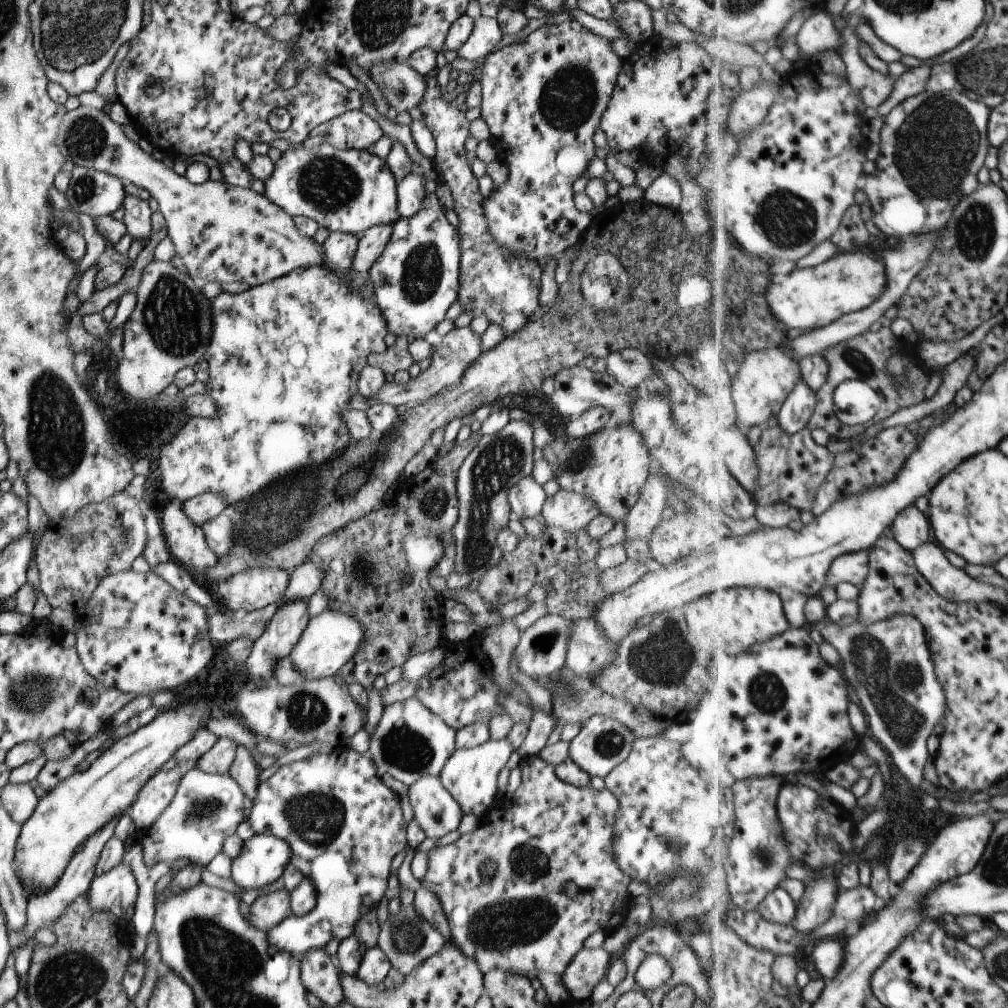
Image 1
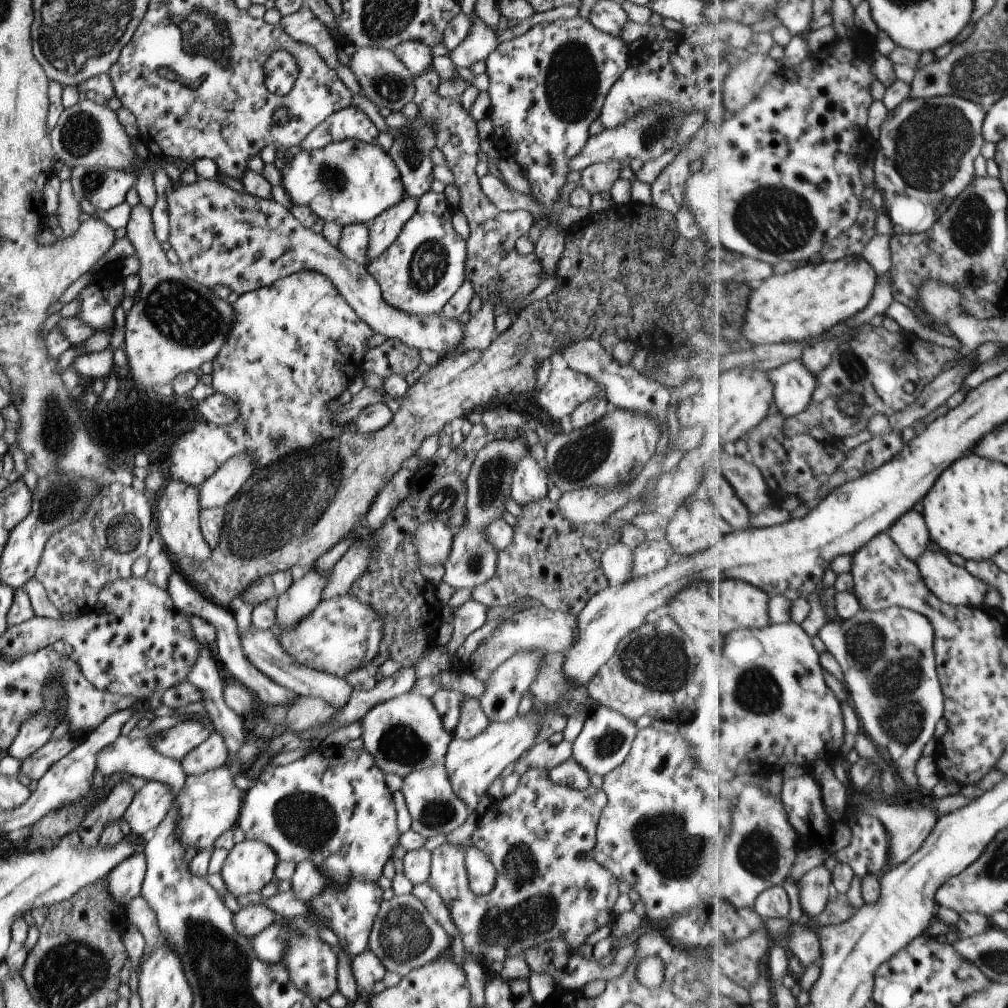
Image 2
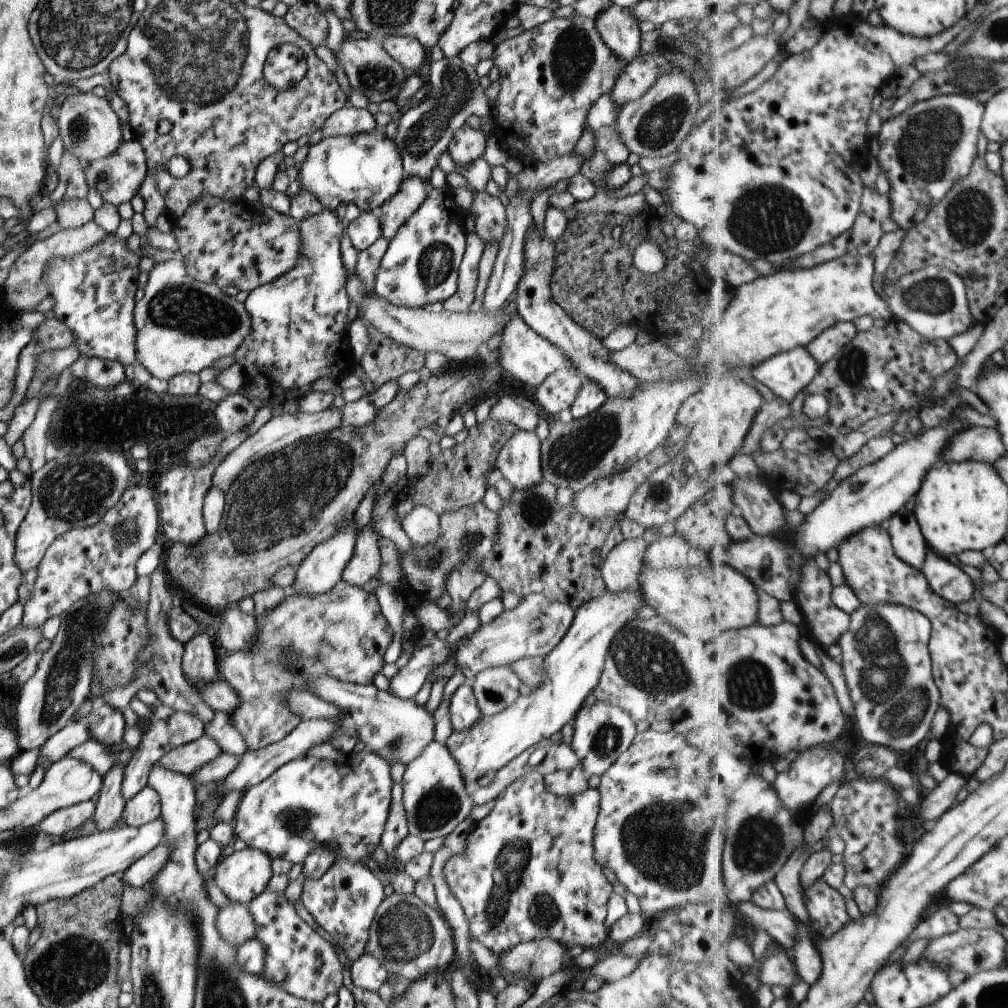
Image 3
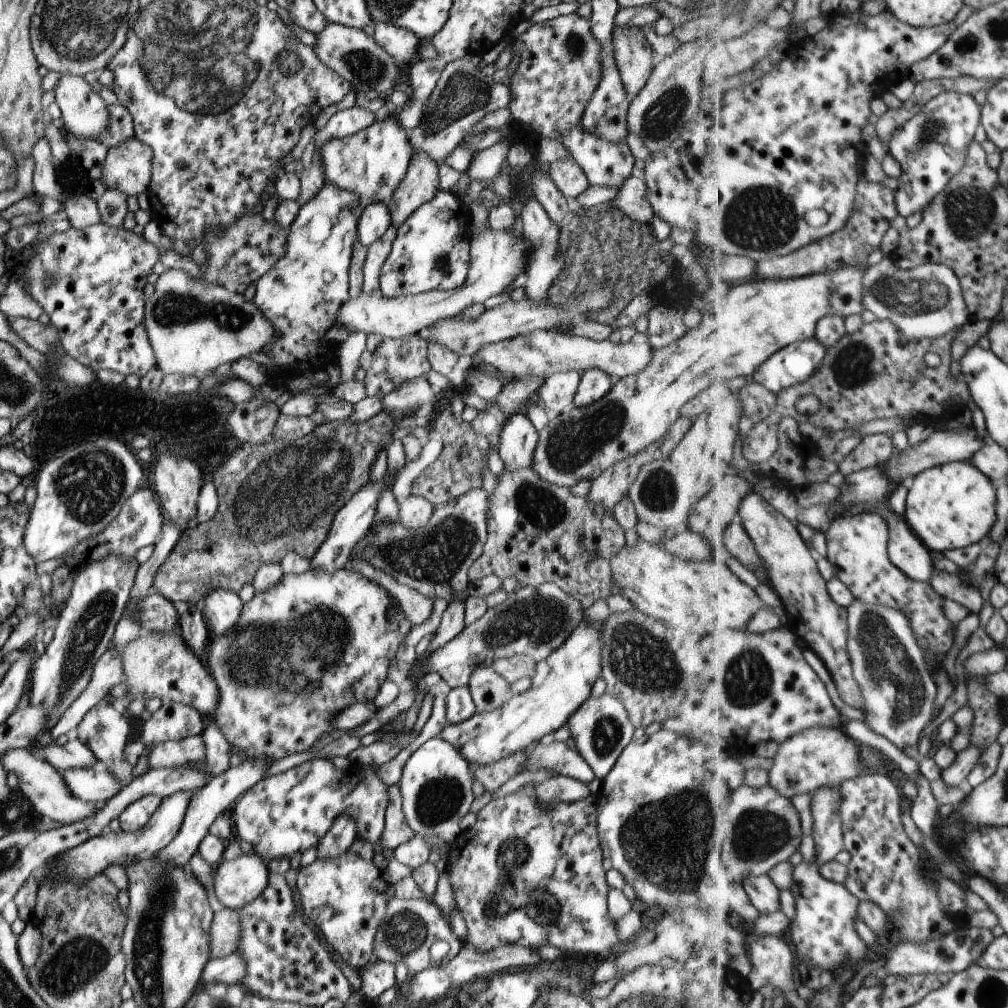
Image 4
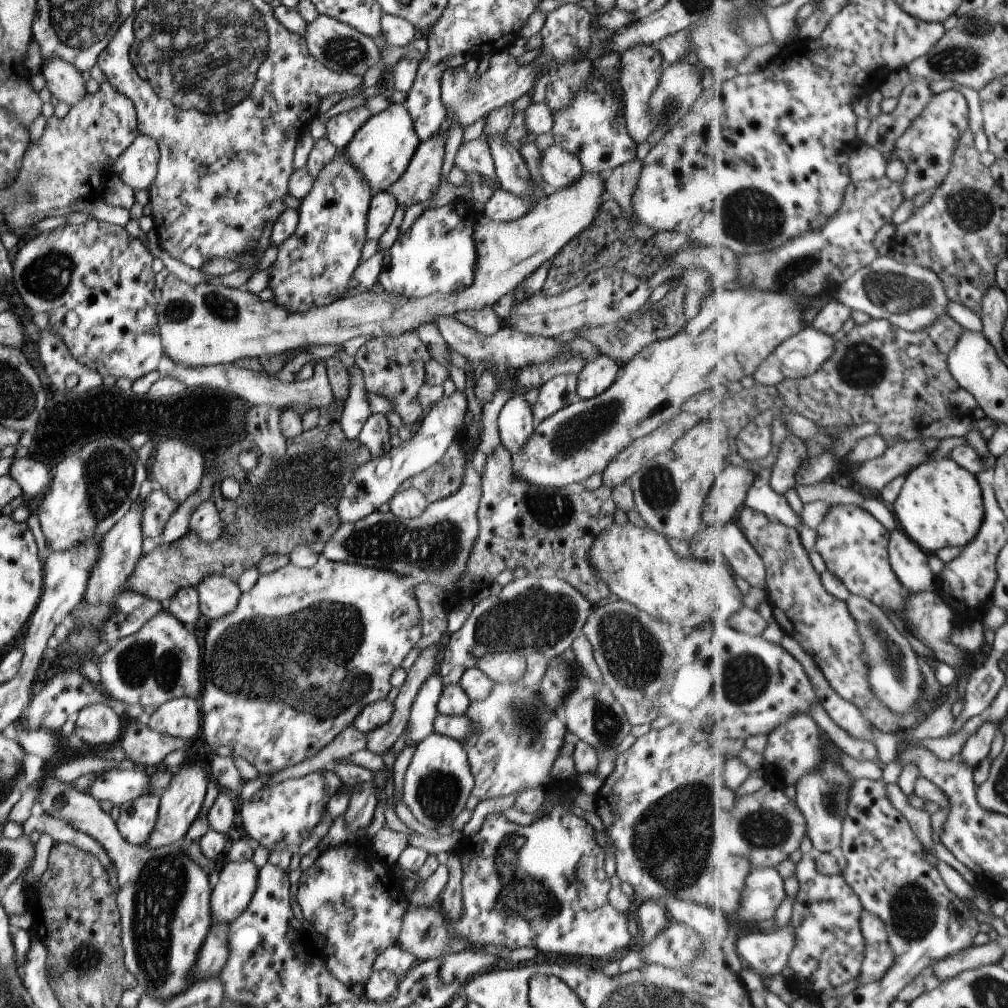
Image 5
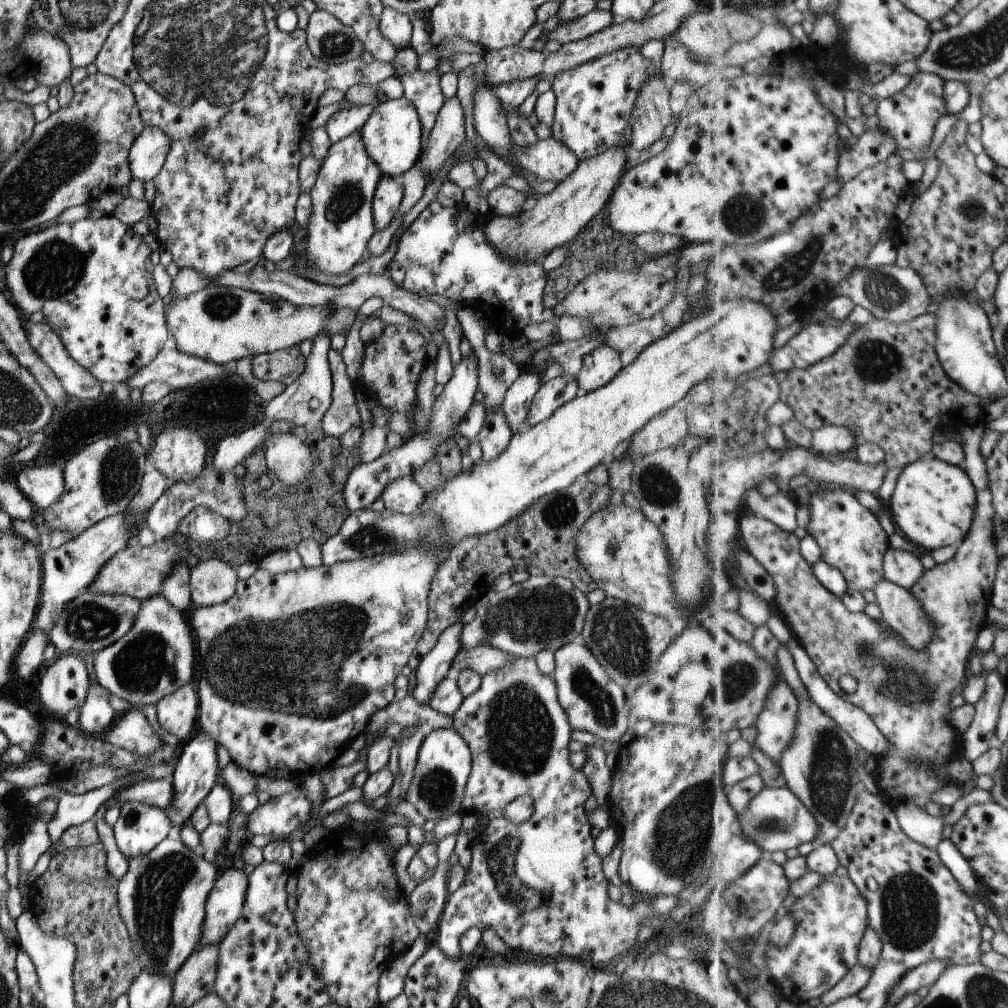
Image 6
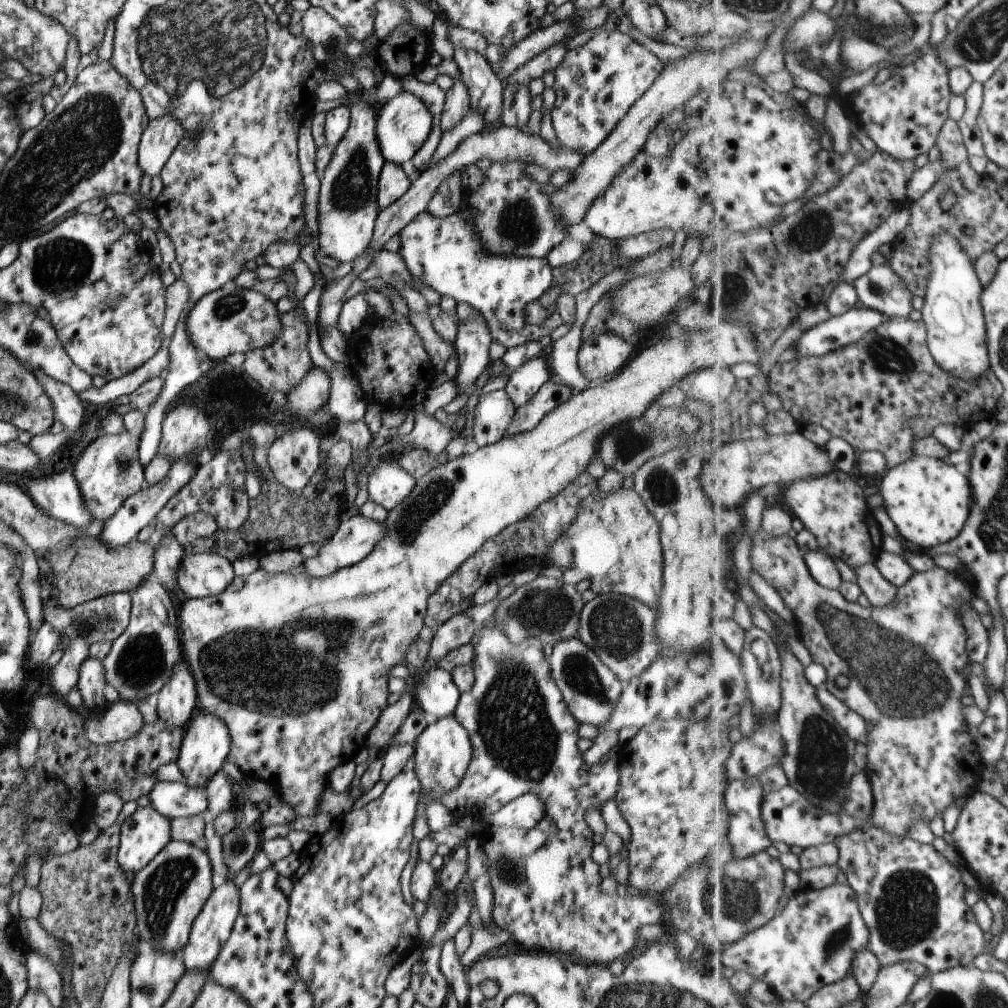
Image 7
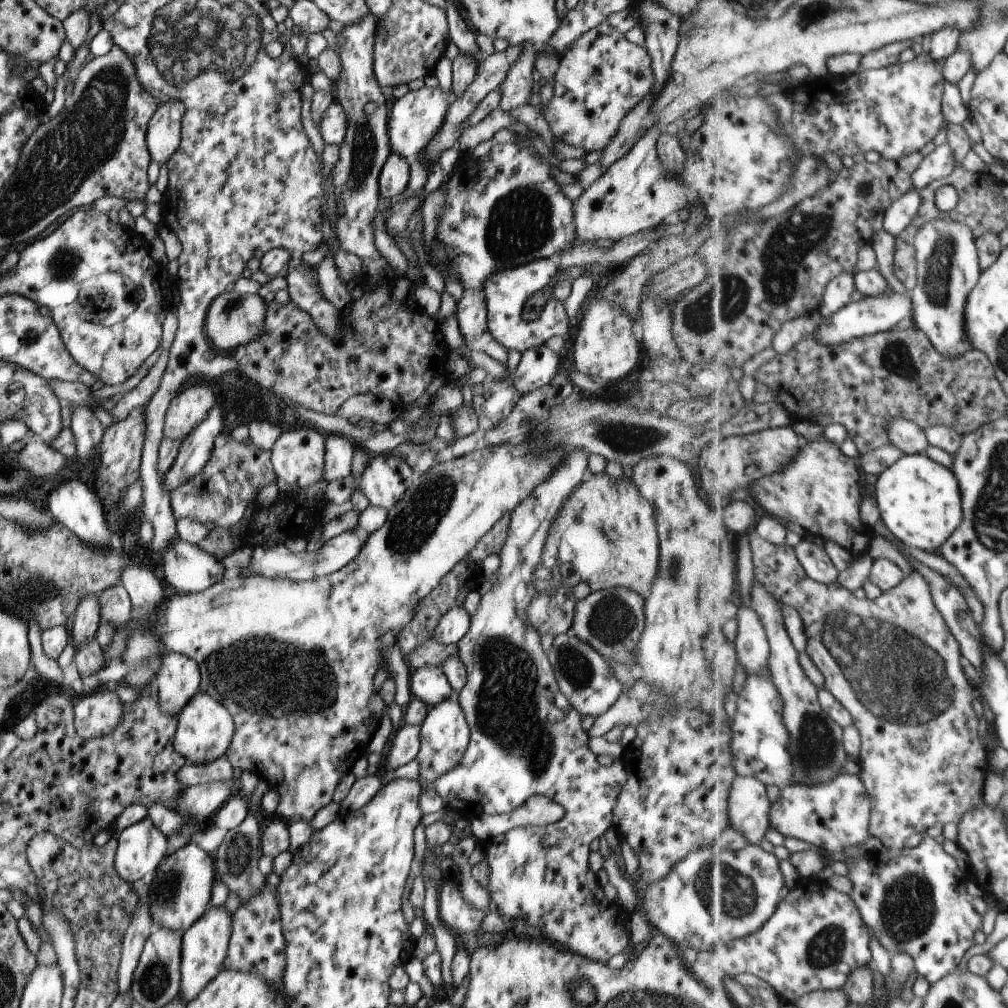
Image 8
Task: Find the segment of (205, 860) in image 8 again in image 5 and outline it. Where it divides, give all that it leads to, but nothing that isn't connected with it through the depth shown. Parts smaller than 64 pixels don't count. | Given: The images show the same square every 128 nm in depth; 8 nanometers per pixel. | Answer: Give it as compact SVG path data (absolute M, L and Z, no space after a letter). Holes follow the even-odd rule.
M40 778L37 785L37 801L48 816L65 820L76 830L94 838L113 860L120 886L116 904L121 920L124 964L136 978L140 992L167 1003L188 990L196 982L190 978L190 970L194 970L198 952L212 926L210 901L213 888L210 888L204 870L190 858L182 841L158 848L126 842L110 812L102 810L97 799L88 793L56 778L46 780L44 786Z

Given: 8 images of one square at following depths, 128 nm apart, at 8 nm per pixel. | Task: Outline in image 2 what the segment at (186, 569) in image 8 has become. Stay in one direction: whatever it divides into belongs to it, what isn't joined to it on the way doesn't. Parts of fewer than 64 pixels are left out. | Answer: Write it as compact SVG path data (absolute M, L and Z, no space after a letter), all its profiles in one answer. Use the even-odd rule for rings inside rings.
M251 626L240 635L241 650L246 659L267 678L276 682L279 686L293 691L300 697L313 697L329 703L329 706L340 709L350 701L352 686L346 682L345 678L336 677L335 675L310 669L309 667L298 665L278 643L273 629L259 630ZM412 691L371 707L368 713L363 717L361 728L364 750L374 758L378 768L380 768L384 774L393 773L402 778L412 772L423 770L434 763L444 761L452 738L452 734L444 729L441 717L434 709L431 700L426 696Z

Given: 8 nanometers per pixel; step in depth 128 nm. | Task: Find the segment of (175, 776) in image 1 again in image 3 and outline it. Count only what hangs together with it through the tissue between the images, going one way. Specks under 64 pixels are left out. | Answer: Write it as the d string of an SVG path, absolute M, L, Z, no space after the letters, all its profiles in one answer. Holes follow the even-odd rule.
M147 785L126 802L124 814L126 825L140 827L161 816L161 801L158 792Z

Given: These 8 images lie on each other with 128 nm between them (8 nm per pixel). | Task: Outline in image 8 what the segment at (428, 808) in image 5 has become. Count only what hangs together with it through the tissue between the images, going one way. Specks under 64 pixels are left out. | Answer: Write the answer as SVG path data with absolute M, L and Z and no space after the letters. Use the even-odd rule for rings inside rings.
M453 695L453 698L446 698L442 704L429 707L428 714L422 723L420 746L416 759L420 765L419 780L423 780L427 785L434 784L448 770L454 770L454 766L458 766L458 762L464 758L468 750L470 729L457 700L457 695Z

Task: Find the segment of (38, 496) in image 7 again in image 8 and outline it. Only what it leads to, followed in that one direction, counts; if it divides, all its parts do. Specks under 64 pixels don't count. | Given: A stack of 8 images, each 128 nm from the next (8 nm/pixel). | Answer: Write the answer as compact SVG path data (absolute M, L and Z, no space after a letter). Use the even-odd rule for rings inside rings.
M70 479L63 482L56 489L45 494L46 504L42 504L48 511L54 521L60 522L64 528L68 528L78 538L86 540L86 544L90 546L98 546L98 548L110 548L111 545L118 543L118 536L115 536L108 526L106 526L106 515L102 502L98 500L98 496L90 485L84 484L81 480Z

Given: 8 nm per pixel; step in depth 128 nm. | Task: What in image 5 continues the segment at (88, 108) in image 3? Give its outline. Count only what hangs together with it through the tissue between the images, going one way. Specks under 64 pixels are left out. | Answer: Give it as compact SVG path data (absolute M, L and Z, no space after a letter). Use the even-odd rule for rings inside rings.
M52 56L41 64L39 70L46 79L46 87L60 102L66 102L70 109L86 96L86 82L72 64L60 56Z

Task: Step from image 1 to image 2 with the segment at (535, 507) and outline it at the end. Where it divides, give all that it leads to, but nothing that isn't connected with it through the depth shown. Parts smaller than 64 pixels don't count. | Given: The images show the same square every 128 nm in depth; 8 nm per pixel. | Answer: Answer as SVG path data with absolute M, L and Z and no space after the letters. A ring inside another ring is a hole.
M530 452L525 453L514 464L511 496L518 505L526 505L545 498L550 487L547 472L540 468Z

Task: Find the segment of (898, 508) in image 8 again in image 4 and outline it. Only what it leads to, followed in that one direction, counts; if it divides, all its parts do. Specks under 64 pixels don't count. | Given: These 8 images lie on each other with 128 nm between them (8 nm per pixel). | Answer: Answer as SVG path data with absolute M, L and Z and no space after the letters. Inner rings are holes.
M957 461L926 470L908 486L904 516L935 556L983 543L990 538L998 520L998 498L990 478L973 463Z

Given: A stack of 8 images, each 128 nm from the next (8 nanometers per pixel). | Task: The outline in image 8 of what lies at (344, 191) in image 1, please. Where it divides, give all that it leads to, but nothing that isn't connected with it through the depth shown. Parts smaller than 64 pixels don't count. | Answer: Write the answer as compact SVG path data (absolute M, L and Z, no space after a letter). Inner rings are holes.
M422 87L416 91L408 91L404 96L396 99L390 115L388 116L388 138L390 138L390 150L405 158L409 164L414 164L418 154L430 144L436 133L443 125L448 112L448 92L442 88Z

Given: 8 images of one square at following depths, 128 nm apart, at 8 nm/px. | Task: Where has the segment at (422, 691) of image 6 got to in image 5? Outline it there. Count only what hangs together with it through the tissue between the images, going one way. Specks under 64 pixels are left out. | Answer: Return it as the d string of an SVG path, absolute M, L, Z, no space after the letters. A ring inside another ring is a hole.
M432 674L424 680L406 725L406 745L416 746L434 730L434 719L437 715L437 704L442 696L444 684L440 675Z

